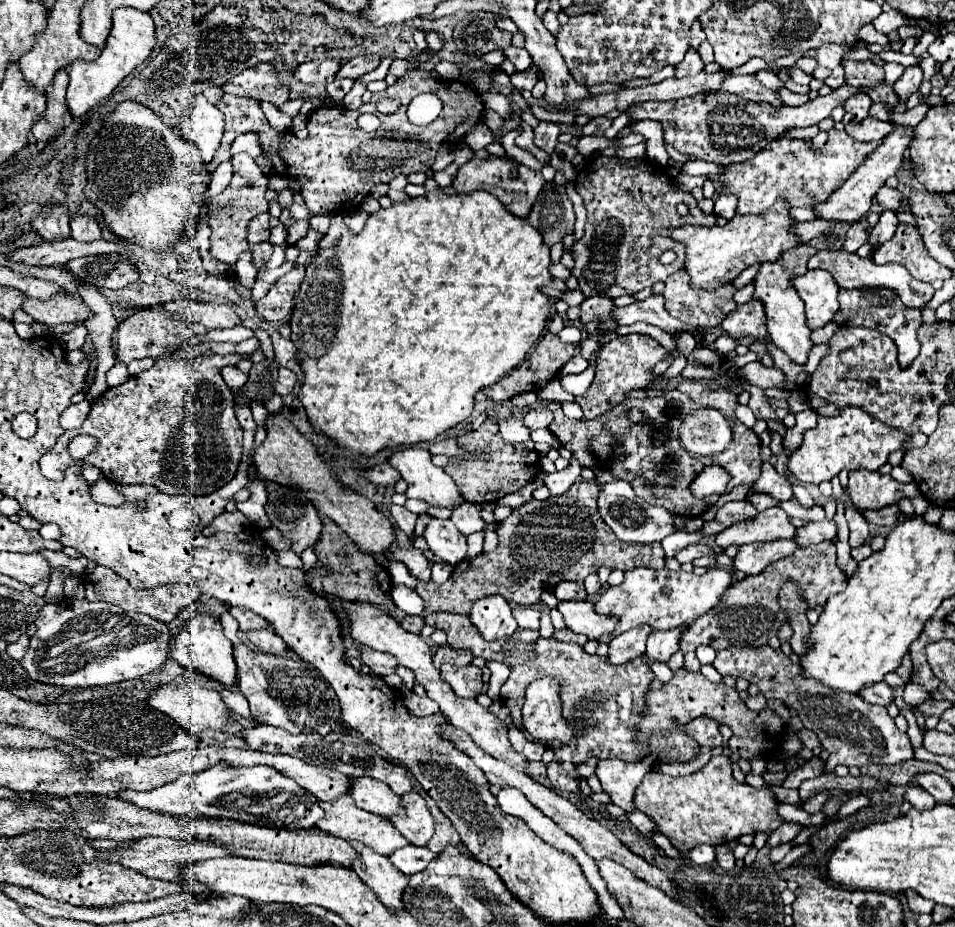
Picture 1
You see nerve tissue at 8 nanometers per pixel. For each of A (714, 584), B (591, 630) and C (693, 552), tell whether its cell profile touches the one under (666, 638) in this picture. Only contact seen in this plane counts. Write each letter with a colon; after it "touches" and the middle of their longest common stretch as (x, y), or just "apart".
A: touches (669, 628)
B: apart
C: apart

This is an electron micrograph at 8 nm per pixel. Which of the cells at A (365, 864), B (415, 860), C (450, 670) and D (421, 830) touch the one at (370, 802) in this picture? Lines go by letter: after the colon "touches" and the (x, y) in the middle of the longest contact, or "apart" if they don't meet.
A: apart
B: apart
C: apart
D: touches (403, 807)

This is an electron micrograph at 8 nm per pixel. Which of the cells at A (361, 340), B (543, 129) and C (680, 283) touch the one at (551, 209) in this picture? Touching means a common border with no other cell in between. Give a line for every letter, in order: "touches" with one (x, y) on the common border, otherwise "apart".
A: touches (538, 231)
B: apart
C: apart

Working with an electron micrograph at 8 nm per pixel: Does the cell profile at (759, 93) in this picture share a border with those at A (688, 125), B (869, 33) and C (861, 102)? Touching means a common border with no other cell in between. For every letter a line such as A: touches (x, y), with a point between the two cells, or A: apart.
A: touches (750, 99)
B: apart
C: apart

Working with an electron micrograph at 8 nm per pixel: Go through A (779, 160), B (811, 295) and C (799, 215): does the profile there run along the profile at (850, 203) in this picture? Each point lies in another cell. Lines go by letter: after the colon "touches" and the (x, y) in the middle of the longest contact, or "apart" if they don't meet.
A: touches (849, 176)
B: apart
C: touches (816, 211)

